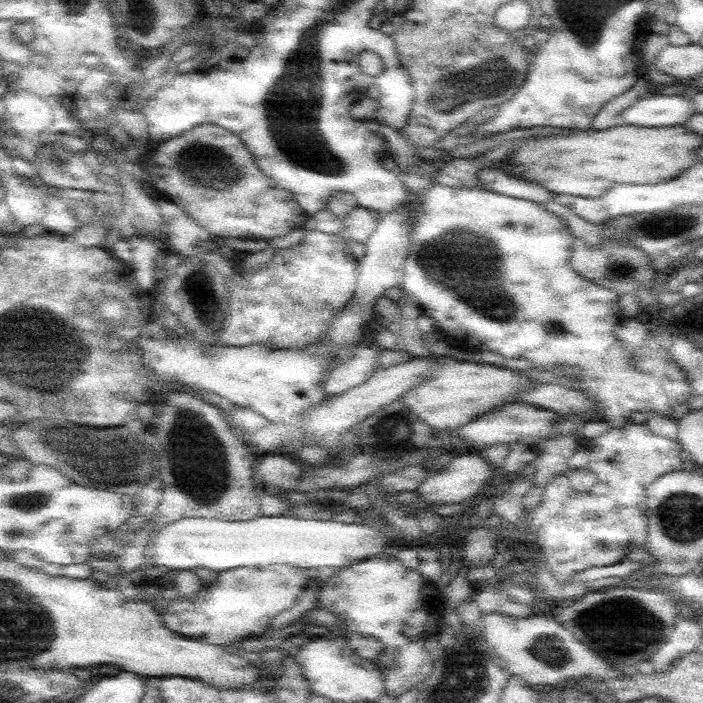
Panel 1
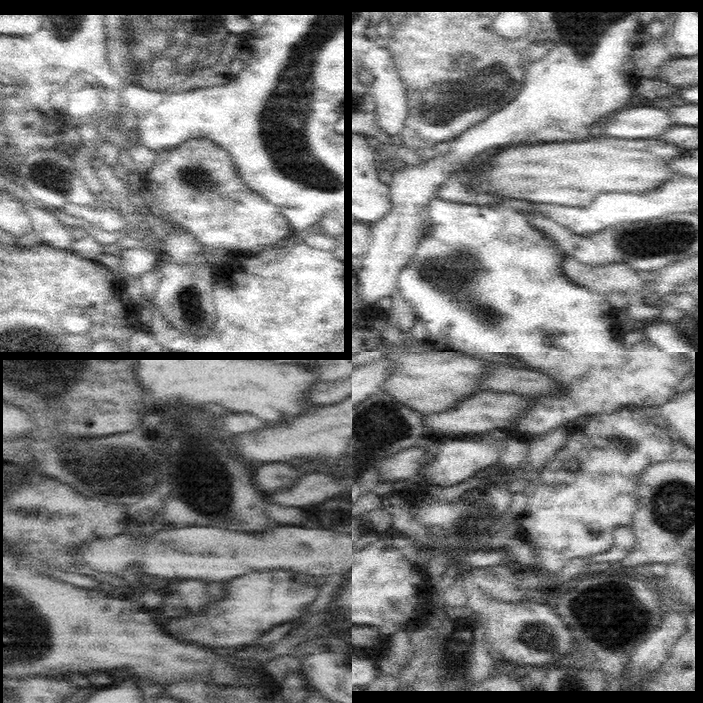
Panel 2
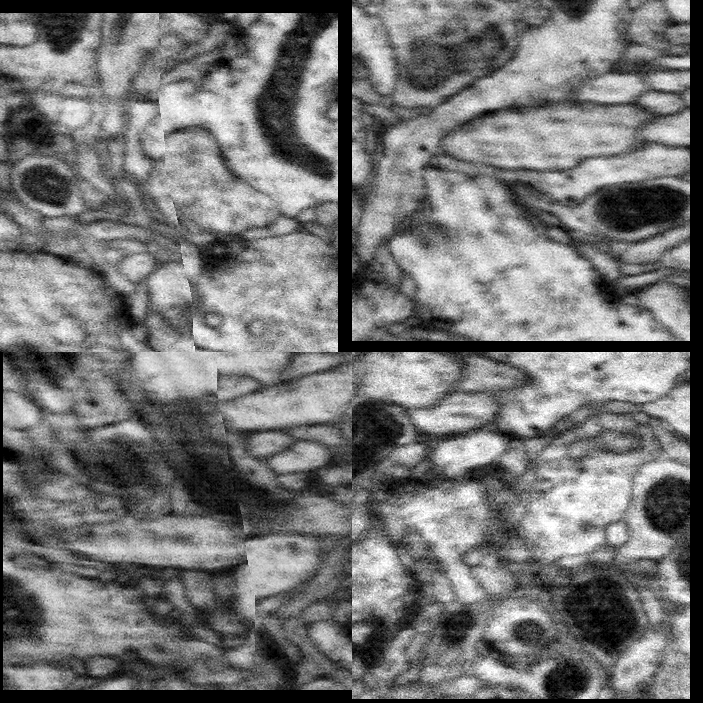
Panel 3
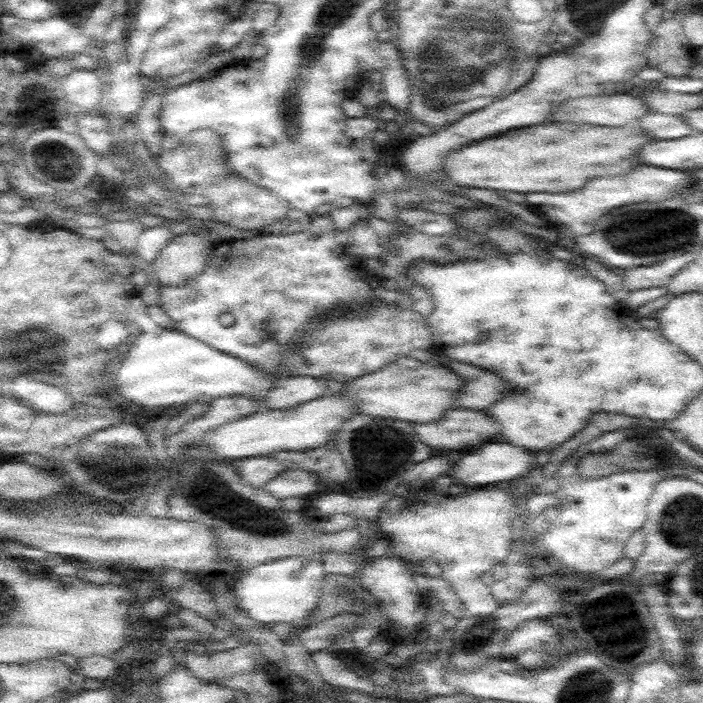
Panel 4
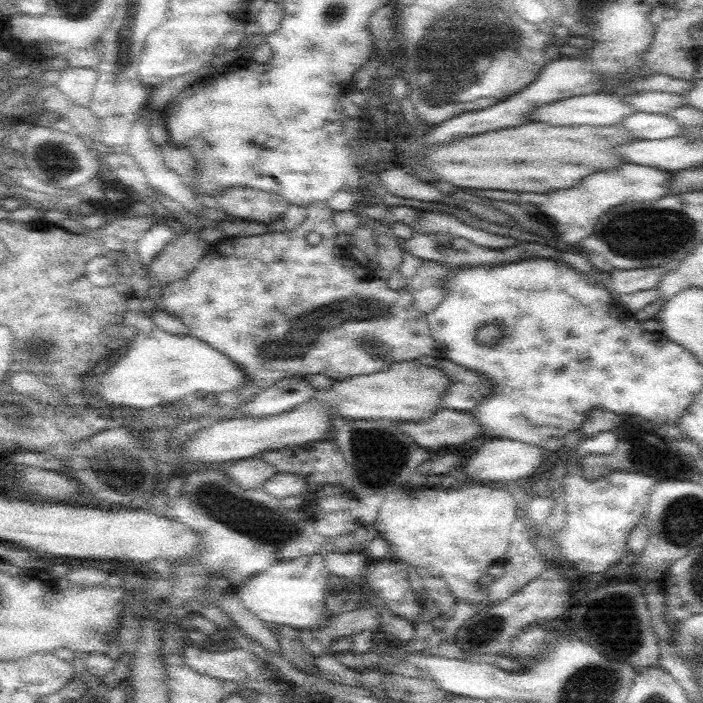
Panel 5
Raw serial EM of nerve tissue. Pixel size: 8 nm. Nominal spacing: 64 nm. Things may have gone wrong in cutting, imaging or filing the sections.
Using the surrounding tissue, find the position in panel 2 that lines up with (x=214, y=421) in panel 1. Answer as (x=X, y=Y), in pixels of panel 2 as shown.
(x=216, y=429)

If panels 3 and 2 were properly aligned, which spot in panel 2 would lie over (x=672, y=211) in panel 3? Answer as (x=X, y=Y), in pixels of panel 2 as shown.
(x=682, y=246)

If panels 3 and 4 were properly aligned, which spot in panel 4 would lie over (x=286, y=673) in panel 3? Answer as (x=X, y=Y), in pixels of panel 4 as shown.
(x=284, y=698)

